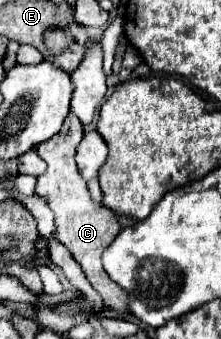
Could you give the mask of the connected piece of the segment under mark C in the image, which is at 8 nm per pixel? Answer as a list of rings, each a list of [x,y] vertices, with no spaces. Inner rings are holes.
[[[69,115],[63,123],[61,131],[55,137],[35,145],[35,151],[39,153],[39,157],[47,163],[47,171],[37,179],[37,193],[47,197],[47,203],[49,203],[51,211],[55,213],[57,239],[69,249],[73,259],[81,265],[81,269],[87,275],[93,289],[101,295],[103,305],[125,315],[125,313],[129,313],[127,311],[129,295],[127,295],[127,291],[123,291],[123,287],[119,287],[107,275],[107,271],[103,269],[103,263],[101,263],[103,251],[113,243],[115,235],[119,235],[121,225],[119,225],[119,217],[111,209],[107,209],[101,203],[95,203],[91,199],[91,195],[87,191],[87,183],[77,171],[75,149],[81,139],[83,139],[83,125],[75,115]]]

